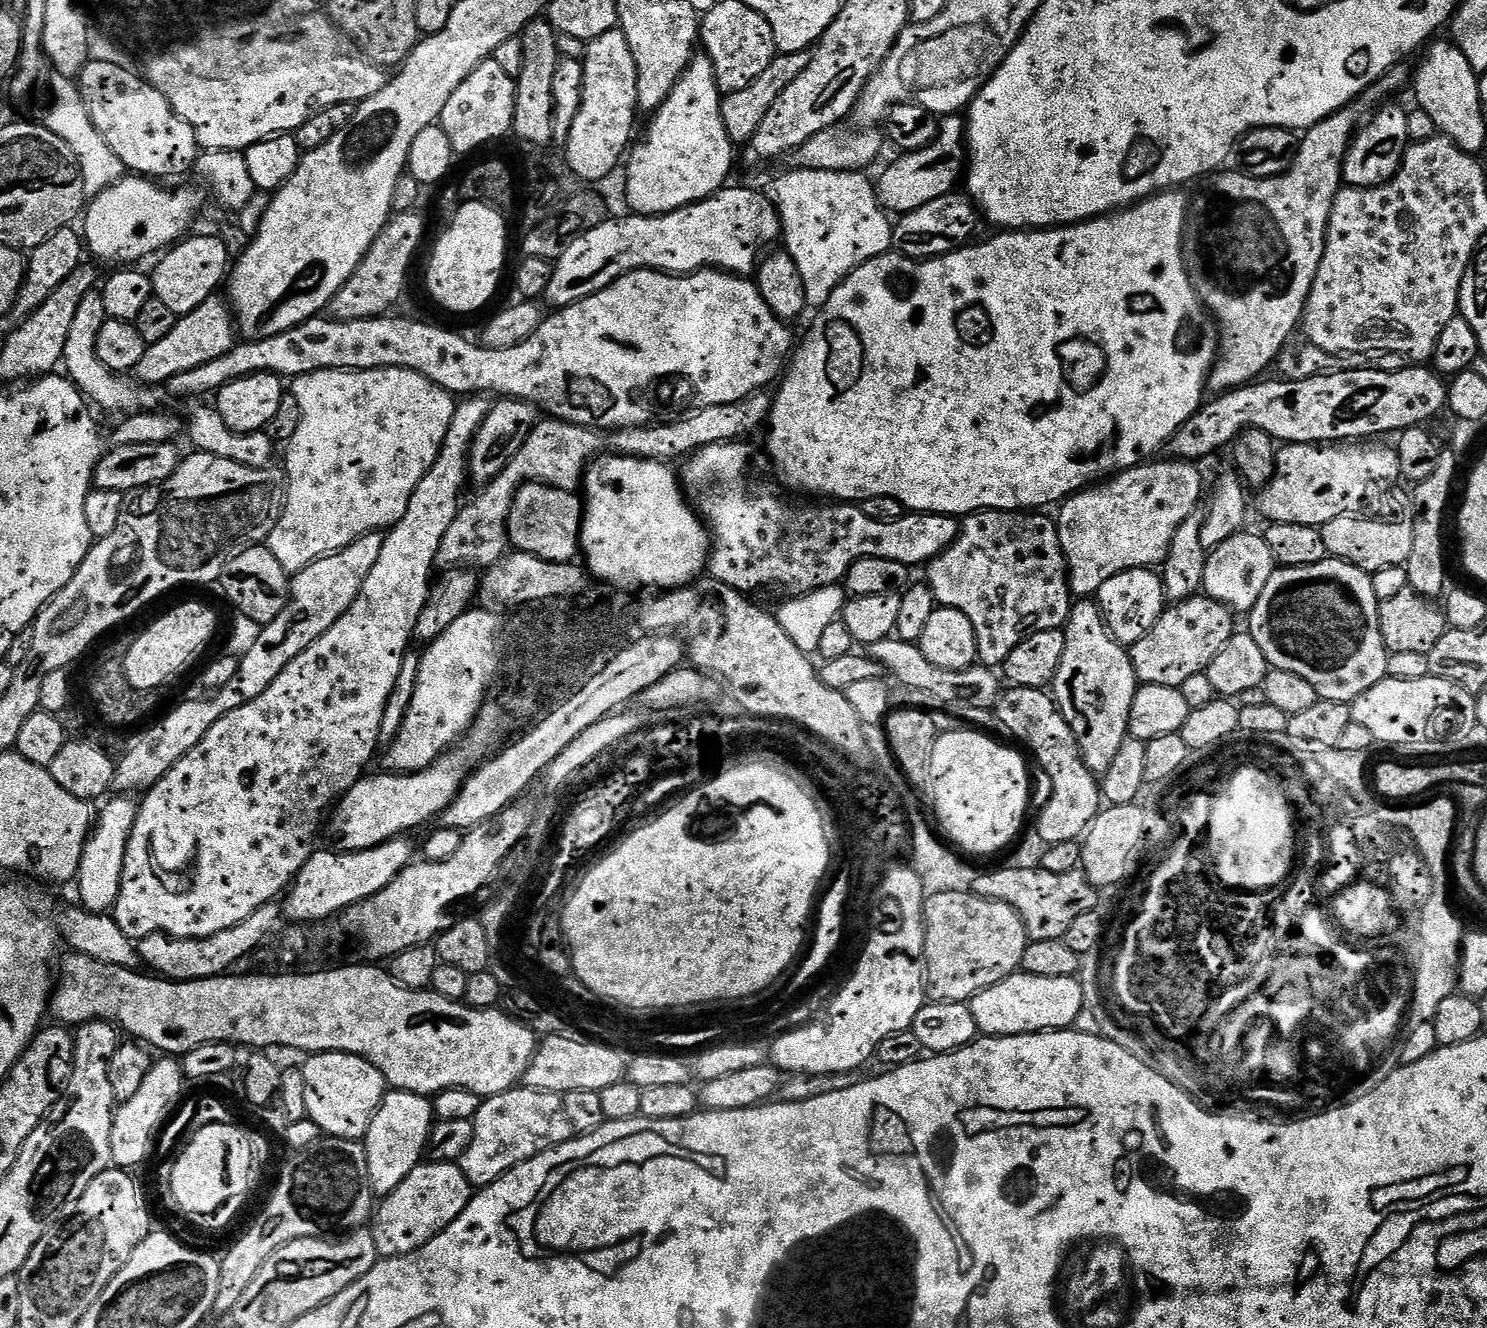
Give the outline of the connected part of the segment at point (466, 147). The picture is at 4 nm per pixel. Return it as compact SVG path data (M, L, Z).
M483 60L462 82L462 86L450 94L450 102L446 102L446 110L442 110L438 121L440 127L446 130L446 138L450 138L453 153L472 152L499 136L509 135L512 132L515 101L514 77L506 74L496 60Z

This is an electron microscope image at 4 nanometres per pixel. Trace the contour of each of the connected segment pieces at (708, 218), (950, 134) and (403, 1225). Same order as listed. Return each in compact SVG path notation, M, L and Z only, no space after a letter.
M725 186L715 196L707 196L696 204L661 216L627 214L628 216L622 217L621 220L606 218L596 229L580 233L575 239L568 241L560 260L555 261L546 300L553 304L553 309L559 310L590 294L598 294L598 290L606 290L606 286L610 286L627 272L637 272L643 268L648 268L651 272L669 274L719 270L745 278L751 277L758 267L760 247L781 239L780 218L763 191L732 187Z
M953 114L943 117L938 124L938 135L930 146L897 155L896 161L875 181L876 199L885 213L897 217L906 215L934 198L953 195L958 180L958 164L964 160L964 141L966 138L966 120L963 115Z
M422 1162L391 1194L383 1197L375 1209L374 1219L370 1224L370 1229L372 1228L370 1239L374 1242L377 1253L381 1257L387 1258L405 1256L418 1250L423 1244L433 1240L439 1232L446 1230L450 1226L450 1222L454 1222L454 1218L458 1218L458 1214L462 1214L462 1210L468 1205L468 1201L472 1199L473 1195L473 1185L469 1184L459 1163L430 1164Z

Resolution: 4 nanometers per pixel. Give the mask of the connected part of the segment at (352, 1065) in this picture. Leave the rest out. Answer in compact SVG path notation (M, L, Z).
M317 1052L302 1064L306 1086L307 1119L320 1127L324 1136L363 1141L370 1122L384 1101L386 1081L368 1060L345 1052Z

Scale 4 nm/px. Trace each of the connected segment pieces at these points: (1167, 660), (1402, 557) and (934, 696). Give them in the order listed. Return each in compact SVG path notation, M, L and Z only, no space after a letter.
M1203 594L1192 596L1189 600L1181 600L1175 606L1165 607L1152 629L1137 644L1131 645L1130 655L1137 681L1140 684L1180 688L1186 678L1191 678L1199 672L1207 672L1214 654L1218 654L1218 650L1222 650L1222 646L1226 646L1226 642L1234 635L1232 619L1234 613L1231 608L1226 608L1217 600L1211 600Z
M1343 516L1334 518L1334 522L1326 522L1320 533L1328 556L1350 562L1369 574L1387 568L1405 567L1410 558L1410 550L1414 546L1411 523L1399 524L1396 520L1380 519Z
M889 638L867 645L866 655L883 666L885 673L889 677L892 675L899 687L916 690L921 697L927 699L929 696L938 707L945 708L948 712L984 712L987 708L989 711L1002 691L1001 681L993 669L973 666L966 670L947 672L934 666L934 662L926 662L926 658L920 653L920 645L916 642Z

